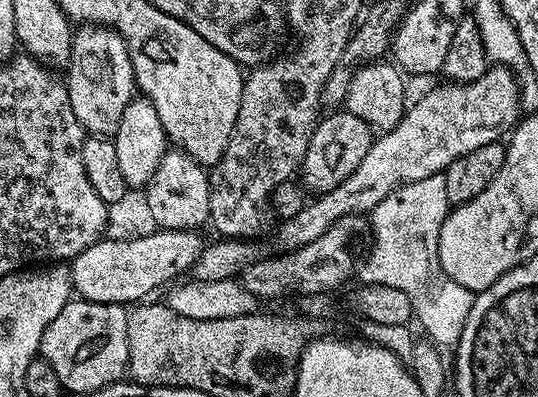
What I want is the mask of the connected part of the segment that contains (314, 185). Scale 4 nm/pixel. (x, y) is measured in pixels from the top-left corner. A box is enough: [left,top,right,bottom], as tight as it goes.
[301,111,373,195]

